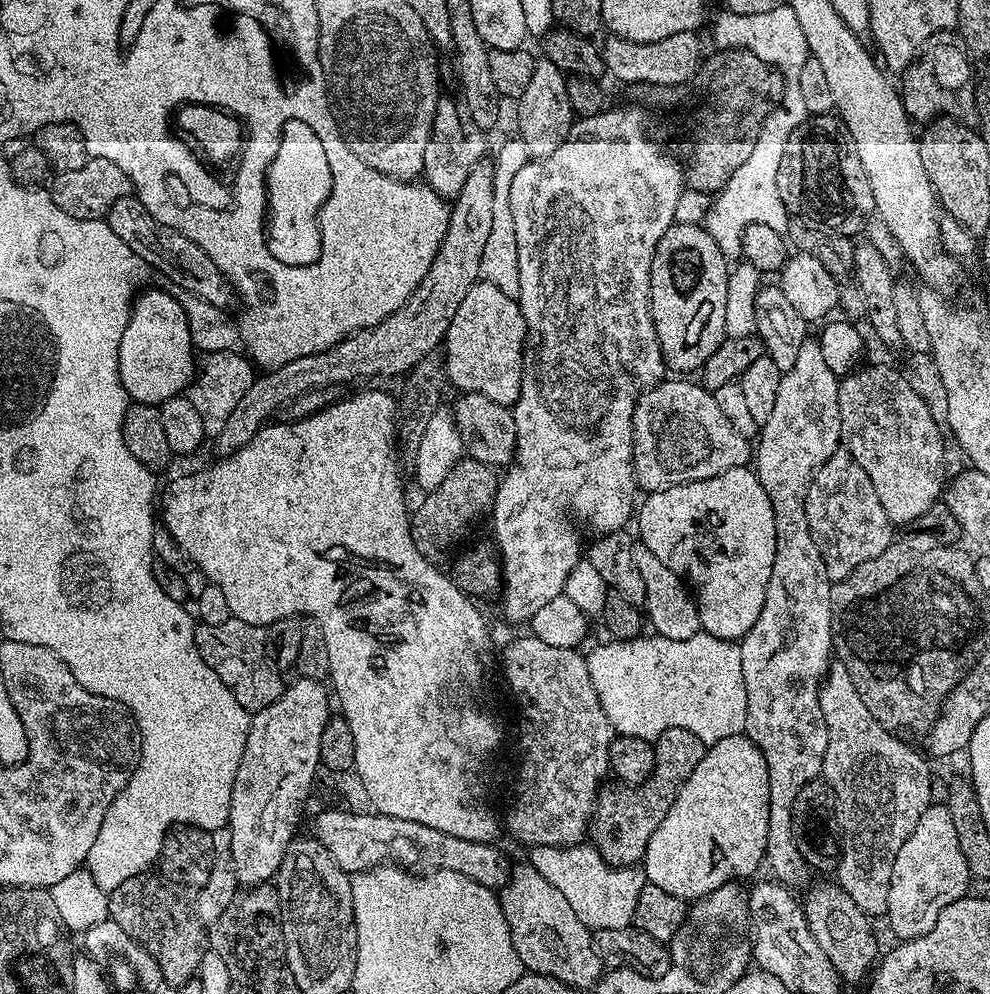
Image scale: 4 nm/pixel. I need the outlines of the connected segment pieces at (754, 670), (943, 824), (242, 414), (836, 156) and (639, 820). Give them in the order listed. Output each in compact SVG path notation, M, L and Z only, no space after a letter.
M808 338L799 351L794 366L781 375L774 410L770 410L770 418L766 418L766 422L759 429L758 439L754 444L754 471L762 482L766 498L770 498L770 506L774 510L776 553L774 570L770 570L770 582L766 586L766 602L762 602L762 614L758 614L754 626L750 626L744 639L739 641L742 678L746 682L744 732L748 739L753 740L762 750L762 758L766 758L770 774L770 826L766 830L768 841L764 851L766 868L776 875L773 877L785 888L793 890L803 889L809 883L810 869L802 854L798 854L798 846L792 841L792 807L794 798L798 798L798 790L802 790L806 782L817 779L824 770L828 735L826 718L820 705L820 686L828 675L829 664L834 660L830 606L833 581L829 580L826 574L822 554L818 554L818 546L814 546L814 538L806 522L806 498L816 471L842 444L839 389L838 373L830 368L823 357L819 339Z
M934 802L918 818L918 826L914 826L914 834L902 842L902 850L894 858L894 874L890 874L890 906L886 913L886 921L892 927L897 941L913 940L926 934L938 922L938 914L950 906L950 902L958 902L962 897L969 895L970 877L966 858L962 858L962 846L958 846L958 834L954 830L954 822L950 822L950 810L940 802Z
M473 163L470 178L466 186L451 201L448 214L448 229L440 243L438 254L426 270L419 286L410 294L410 298L394 314L363 332L356 332L342 342L321 352L311 352L286 366L273 368L257 375L255 382L246 390L242 402L234 406L222 434L214 438L217 457L229 456L246 446L254 434L273 419L272 416L283 404L291 405L302 394L313 392L315 388L330 388L348 384L351 380L364 380L367 376L403 377L425 356L431 356L443 345L444 335L448 333L466 290L480 279L482 250L494 230L494 178L495 167L491 163Z
M809 115L808 119L805 120L803 124L799 124L799 126L797 126L796 129L794 129L794 131L790 134L790 138L784 147L782 162L778 166L778 194L780 195L780 202L783 211L787 213L789 217L795 218L795 216L797 216L795 219L799 221L799 223L817 228L819 232L829 232L830 234L838 234L839 236L856 238L856 235L858 235L859 232L867 226L868 219L873 219L874 213L876 211L874 190L870 190L870 178L866 178L866 170L864 167L862 167L862 158L858 158L858 150L856 149L854 138L848 133L848 127L845 126L839 115Z
M671 728L663 732L654 741L654 747L656 749L654 770L650 774L650 778L646 778L646 782L631 786L615 786L616 788L604 786L596 796L596 808L592 811L588 836L592 847L596 848L598 854L602 854L605 862L614 868L629 868L639 865L643 861L646 846L650 842L654 830L658 830L658 826L662 826L662 818L666 818L666 814L670 814L670 806L674 806L674 798L678 794L678 790L684 785L686 778L690 778L690 774L694 774L694 766L698 766L698 762L702 762L706 751L706 745L700 741L698 734L690 734L690 730L681 728Z

